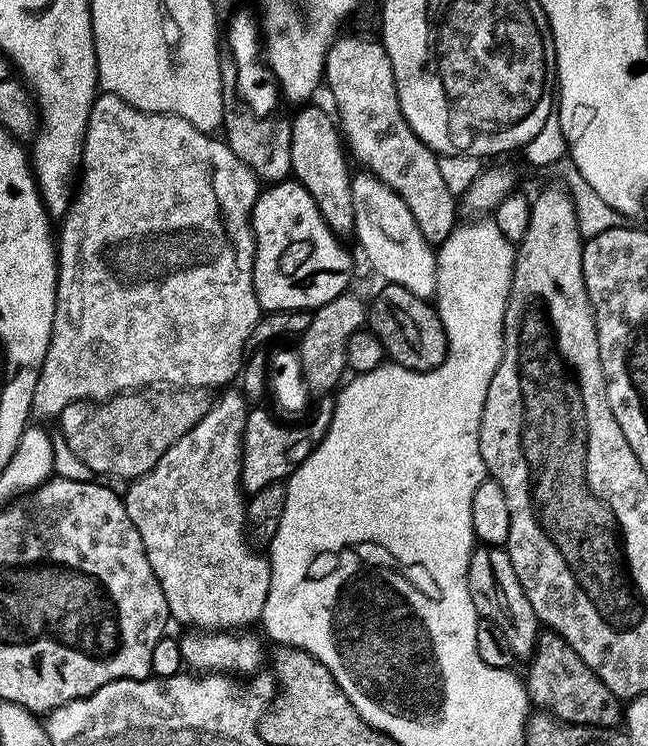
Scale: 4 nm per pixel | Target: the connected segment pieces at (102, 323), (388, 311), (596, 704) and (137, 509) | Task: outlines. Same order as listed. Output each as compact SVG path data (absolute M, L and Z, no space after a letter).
M109 92L97 95L92 104L92 113L88 119L88 129L84 135L84 149L80 151L80 163L78 165L78 191L72 197L72 203L68 205L68 212L62 217L61 226L58 228L58 267L56 270L56 309L54 310L54 322L52 323L52 333L50 334L50 346L46 350L46 358L40 367L38 382L34 386L34 398L32 399L32 412L40 416L59 417L60 411L70 402L75 400L91 400L99 402L101 400L111 400L117 394L123 394L133 390L144 390L149 386L179 386L181 388L191 388L193 390L209 390L215 384L224 384L227 380L235 381L242 368L242 361L246 356L248 339L254 330L254 326L259 322L262 309L256 291L254 290L254 254L256 253L256 239L252 233L252 207L258 195L258 181L255 174L230 150L230 146L223 139L211 140L213 137L202 129L196 128L186 118L174 116L171 112L143 112L134 106L130 106L120 96L115 96Z
M385 283L384 289L367 305L367 327L382 342L387 359L415 372L429 372L448 356L448 339L435 307L425 297L410 294L397 284Z
M541 631L528 666L528 698L535 707L536 704L540 707L537 709L541 713L555 716L564 724L585 724L597 730L612 730L621 723L620 697L608 689L606 682L602 682L602 678L598 678L598 674L594 674L594 670L590 670L582 658L578 658L574 646L570 646L557 632Z
M235 391L222 393L216 401L213 399L203 418L189 432L182 434L182 438L178 438L178 442L174 442L174 446L170 446L170 450L166 450L166 454L162 454L162 458L158 458L156 465L146 475L139 476L137 480L131 481L127 485L128 493L125 491L122 496L126 506L126 514L130 514L130 522L134 522L134 526L142 538L142 546L146 546L146 558L150 558L150 566L162 586L162 594L166 594L169 617L175 623L177 620L178 623L188 624L184 626L191 626L196 630L247 629L249 626L252 626L255 620L257 623L263 617L264 607L266 606L266 594L270 590L272 567L268 565L268 557L263 551L255 552L254 549L256 548L250 543L250 536L246 531L246 493L240 487L240 463L242 462L244 431L246 430L250 404L249 401L245 400L243 391Z

